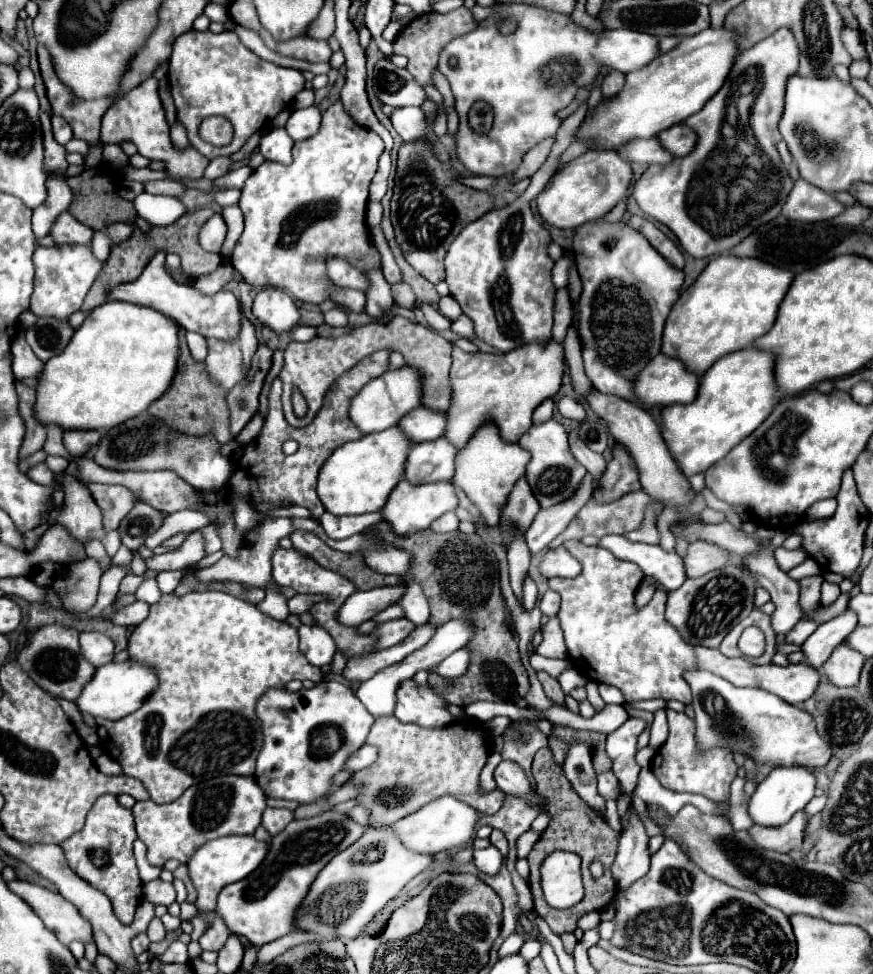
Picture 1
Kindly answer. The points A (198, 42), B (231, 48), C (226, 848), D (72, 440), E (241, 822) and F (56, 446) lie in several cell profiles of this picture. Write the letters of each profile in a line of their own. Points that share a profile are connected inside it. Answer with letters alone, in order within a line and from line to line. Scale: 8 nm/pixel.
A B
C
D
E
F

